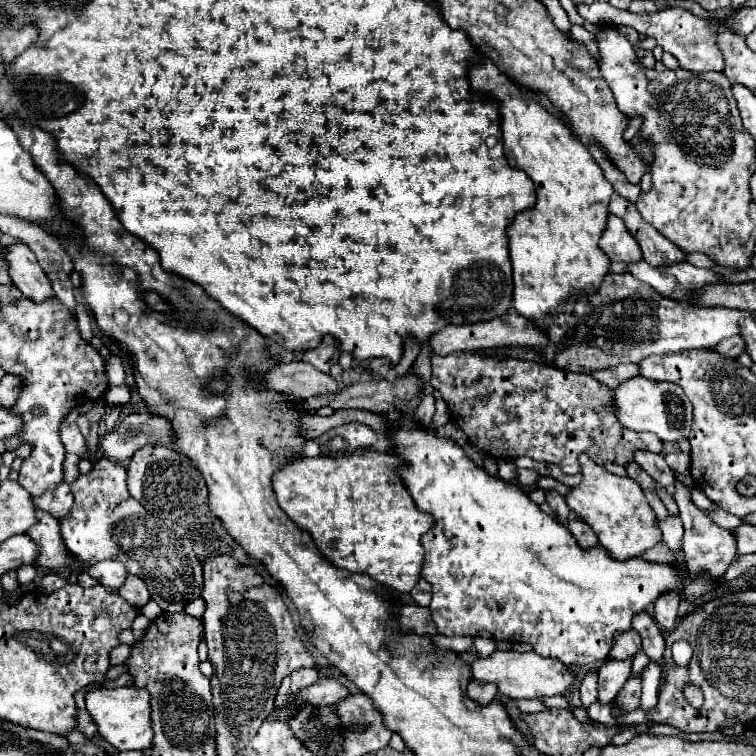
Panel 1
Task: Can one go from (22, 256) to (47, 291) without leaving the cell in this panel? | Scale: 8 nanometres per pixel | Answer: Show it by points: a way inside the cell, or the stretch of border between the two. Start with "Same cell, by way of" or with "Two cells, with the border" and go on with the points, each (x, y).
Same cell, by way of (38, 289)

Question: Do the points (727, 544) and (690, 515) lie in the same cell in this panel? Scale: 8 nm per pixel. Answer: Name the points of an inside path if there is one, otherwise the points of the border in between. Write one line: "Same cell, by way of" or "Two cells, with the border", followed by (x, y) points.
Same cell, by way of (699, 520)

